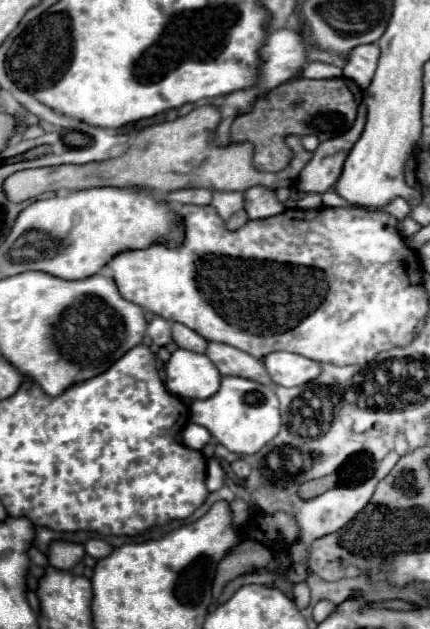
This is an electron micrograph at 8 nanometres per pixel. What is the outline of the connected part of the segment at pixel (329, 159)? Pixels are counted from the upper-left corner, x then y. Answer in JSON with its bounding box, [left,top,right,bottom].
[297,118,363,194]

